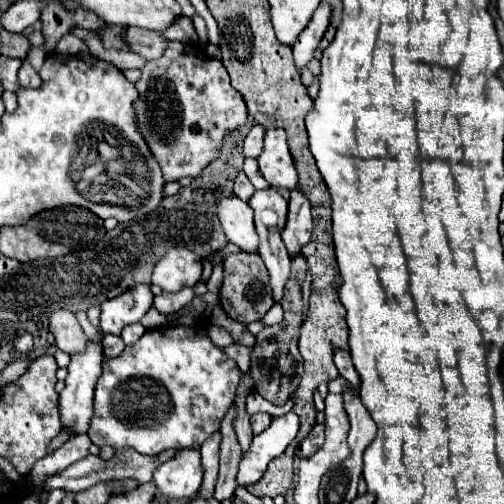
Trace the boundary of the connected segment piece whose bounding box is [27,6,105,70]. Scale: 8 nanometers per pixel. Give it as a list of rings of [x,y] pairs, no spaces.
[[[47,6],[47,10],[43,10],[43,36],[45,36],[45,46],[41,48],[31,48],[31,54],[27,56],[27,60],[31,62],[31,66],[35,66],[35,70],[39,70],[47,58],[47,54],[51,54],[55,50],[55,44],[61,40],[61,36],[73,32],[75,28],[87,28],[87,30],[99,30],[105,22],[85,10],[65,10],[63,6]]]

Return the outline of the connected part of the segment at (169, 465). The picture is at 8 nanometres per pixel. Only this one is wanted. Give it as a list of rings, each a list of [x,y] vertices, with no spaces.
[[[187,448],[183,454],[177,454],[169,462],[161,464],[153,474],[153,482],[159,494],[175,500],[191,500],[199,492],[203,480],[201,472],[199,450]]]

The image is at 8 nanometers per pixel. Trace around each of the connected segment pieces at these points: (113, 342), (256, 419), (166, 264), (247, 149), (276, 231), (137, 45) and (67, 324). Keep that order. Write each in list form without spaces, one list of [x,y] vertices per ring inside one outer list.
[[[107,334],[107,336],[103,338],[103,354],[105,354],[105,358],[115,358],[115,356],[119,356],[119,354],[123,352],[123,348],[125,348],[125,344],[123,344],[121,336],[111,336],[111,334]]]
[[[267,412],[251,416],[251,426],[253,426],[253,432],[255,432],[255,434],[263,432],[269,424],[271,424],[271,414],[267,414]]]
[[[171,248],[157,262],[151,284],[161,286],[165,292],[177,292],[183,286],[195,286],[201,278],[201,258],[187,248]]]
[[[255,124],[249,134],[245,136],[245,144],[243,144],[243,154],[245,158],[259,158],[261,148],[263,148],[263,136],[265,136],[265,128]]]
[[[267,188],[267,190],[257,190],[251,196],[249,206],[255,210],[255,228],[257,228],[257,234],[261,238],[259,254],[269,270],[275,302],[279,302],[283,298],[283,288],[285,288],[285,282],[289,278],[289,264],[291,264],[287,248],[283,246],[283,240],[281,240],[281,230],[285,228],[285,222],[287,222],[287,200],[275,188]]]
[[[125,28],[123,34],[125,44],[145,60],[155,60],[163,54],[167,40],[161,36],[161,32],[143,30],[143,28]]]
[[[69,310],[53,312],[49,316],[49,330],[55,336],[55,346],[67,354],[71,354],[71,350],[83,350],[83,342],[87,342],[75,314]]]

